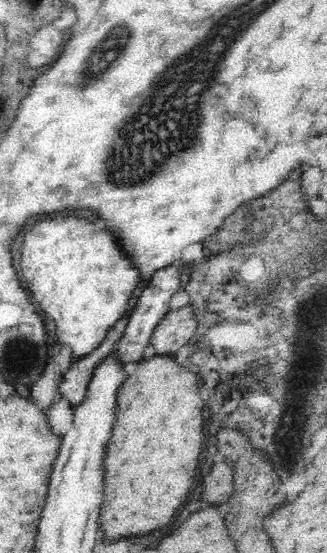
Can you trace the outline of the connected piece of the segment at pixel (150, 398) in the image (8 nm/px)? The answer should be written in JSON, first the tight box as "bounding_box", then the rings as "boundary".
{"bounding_box":[100,303,206,537],"boundary":[[[189,303],[183,307],[177,309],[170,309],[165,317],[161,318],[161,321],[156,325],[155,331],[153,332],[150,343],[155,348],[156,353],[153,357],[149,357],[147,361],[139,361],[138,365],[134,369],[133,373],[129,377],[125,378],[121,389],[119,390],[118,397],[118,412],[117,412],[117,423],[113,428],[113,435],[108,443],[108,452],[105,456],[105,495],[100,510],[100,523],[104,527],[104,535],[106,537],[119,537],[123,535],[142,535],[146,534],[154,529],[163,528],[171,521],[171,517],[175,515],[175,511],[179,509],[179,506],[187,499],[189,495],[190,485],[193,485],[193,478],[195,477],[195,469],[199,461],[199,453],[201,453],[201,445],[203,445],[203,407],[206,402],[203,403],[199,391],[204,383],[204,379],[198,373],[194,373],[188,368],[188,364],[177,362],[176,351],[185,345],[187,341],[191,340],[198,328],[198,321],[194,317],[195,309],[194,306]]]}

